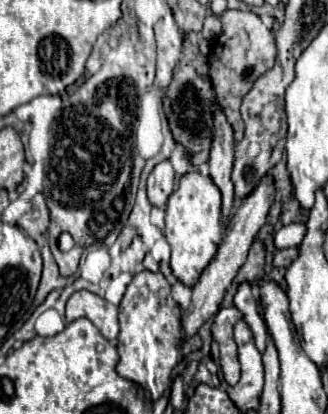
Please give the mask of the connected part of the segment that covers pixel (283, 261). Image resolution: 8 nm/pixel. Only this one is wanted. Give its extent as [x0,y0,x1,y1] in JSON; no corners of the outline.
[272,247,298,267]

